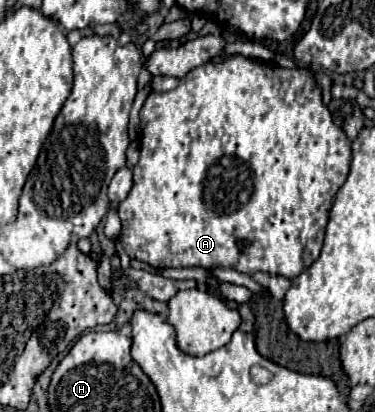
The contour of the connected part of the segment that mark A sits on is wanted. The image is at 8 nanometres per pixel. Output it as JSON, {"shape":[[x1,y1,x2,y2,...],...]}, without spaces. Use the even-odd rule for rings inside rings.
{"shape":[[233,55,225,63,205,63,191,69,173,91,155,93,151,91,147,101,141,107,141,157,133,167,133,189,125,201,119,203,121,217,121,235,119,243,125,253,137,261,143,261,155,269,161,267,203,267,203,269,235,269,239,273,253,275,257,271,269,275,283,275,295,279,303,269,307,269,321,253,325,227,329,223,331,207,337,191,347,181,351,161,351,141,331,121,329,109,321,103,321,91,317,89,311,73,307,69,279,69,255,59],[239,241,249,241,251,245,241,251]]}

